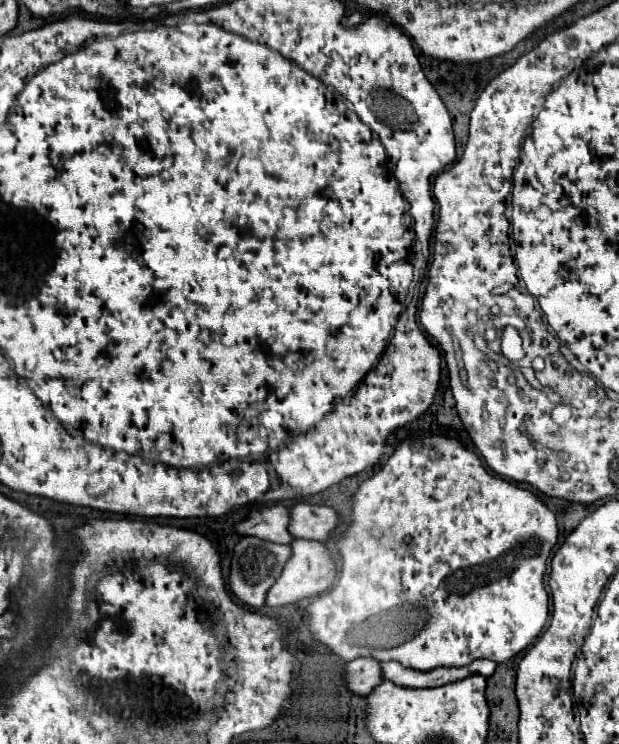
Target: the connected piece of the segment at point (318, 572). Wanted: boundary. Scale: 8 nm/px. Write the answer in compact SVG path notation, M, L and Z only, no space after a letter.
M293 540L289 546L291 546L291 558L285 562L285 568L283 568L279 580L269 588L265 606L275 608L275 606L299 602L309 596L317 596L317 594L329 590L335 580L335 562L323 544L311 542L311 540Z

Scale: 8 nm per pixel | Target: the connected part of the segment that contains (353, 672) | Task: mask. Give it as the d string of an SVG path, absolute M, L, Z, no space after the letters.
M357 658L345 664L345 684L357 696L367 696L381 682L381 666L373 658Z

